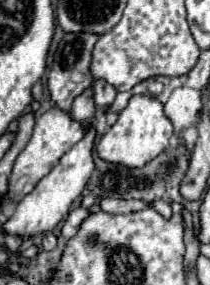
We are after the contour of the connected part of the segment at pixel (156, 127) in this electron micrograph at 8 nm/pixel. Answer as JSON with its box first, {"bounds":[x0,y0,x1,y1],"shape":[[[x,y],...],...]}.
{"bounds":[97,96,173,168],"shape":[[[133,96],[127,108],[119,114],[117,122],[109,128],[109,132],[99,140],[97,154],[113,164],[123,164],[129,168],[141,168],[153,158],[157,158],[173,136],[173,124],[163,112],[163,104],[153,96]]]}

